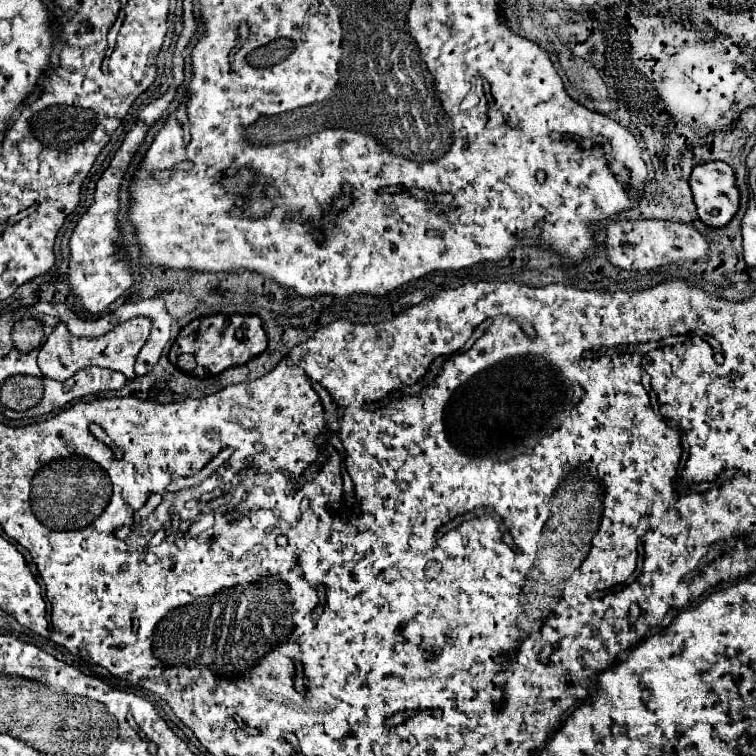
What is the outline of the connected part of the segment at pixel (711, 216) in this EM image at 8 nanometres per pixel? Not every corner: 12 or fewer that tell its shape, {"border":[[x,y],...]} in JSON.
{"border":[[697,165],[689,183],[699,219],[725,227],[739,209],[733,169]]}

